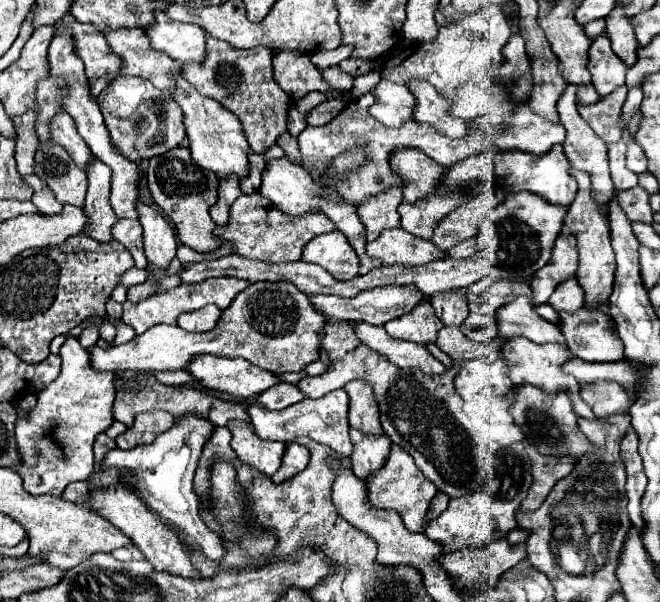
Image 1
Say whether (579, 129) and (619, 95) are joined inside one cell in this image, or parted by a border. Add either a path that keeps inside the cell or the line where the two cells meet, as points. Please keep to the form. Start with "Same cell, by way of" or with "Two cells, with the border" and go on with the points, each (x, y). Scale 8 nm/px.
Two cells, with the border (578, 106), (582, 119), (590, 125), (607, 145)

